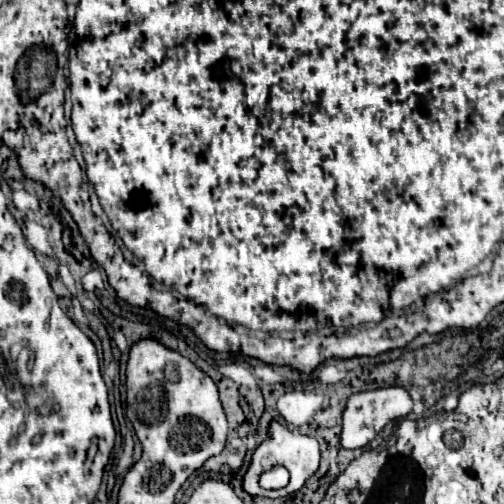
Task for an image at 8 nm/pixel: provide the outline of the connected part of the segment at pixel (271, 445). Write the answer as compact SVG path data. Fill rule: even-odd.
M272 422L270 424L270 430L272 430L272 438L262 442L254 456L252 456L252 464L244 476L244 490L248 494L258 494L258 496L268 496L268 498L286 498L290 494L294 494L296 490L300 490L304 486L304 482L318 470L318 464L320 464L320 446L314 438L310 436L302 436L294 430L290 430L288 426L280 424L280 422ZM274 466L284 466L288 472L290 472L290 482L280 488L280 490L264 490L260 486L260 474L274 468Z

